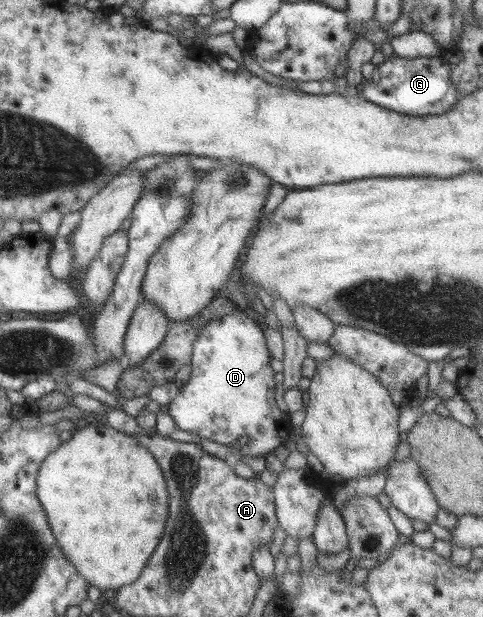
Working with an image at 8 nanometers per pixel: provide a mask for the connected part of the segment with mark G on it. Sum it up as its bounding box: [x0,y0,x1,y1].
[360,55,459,115]

